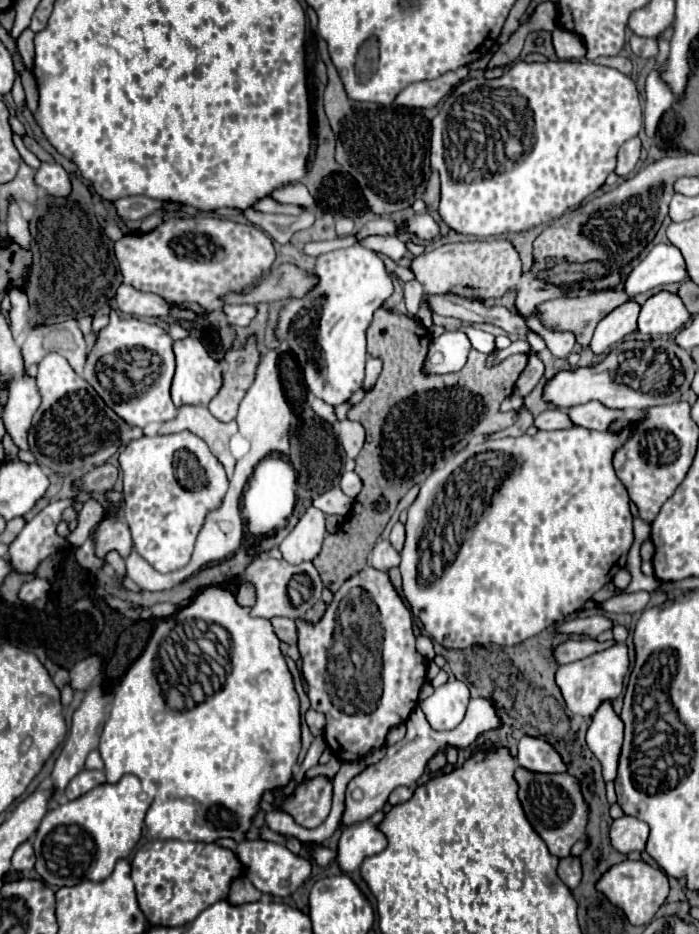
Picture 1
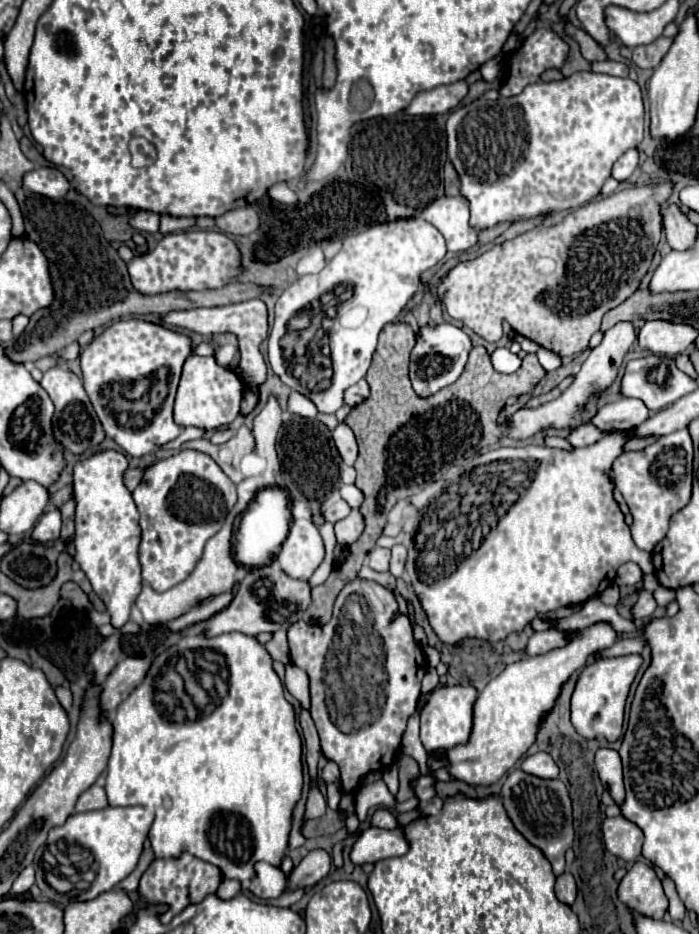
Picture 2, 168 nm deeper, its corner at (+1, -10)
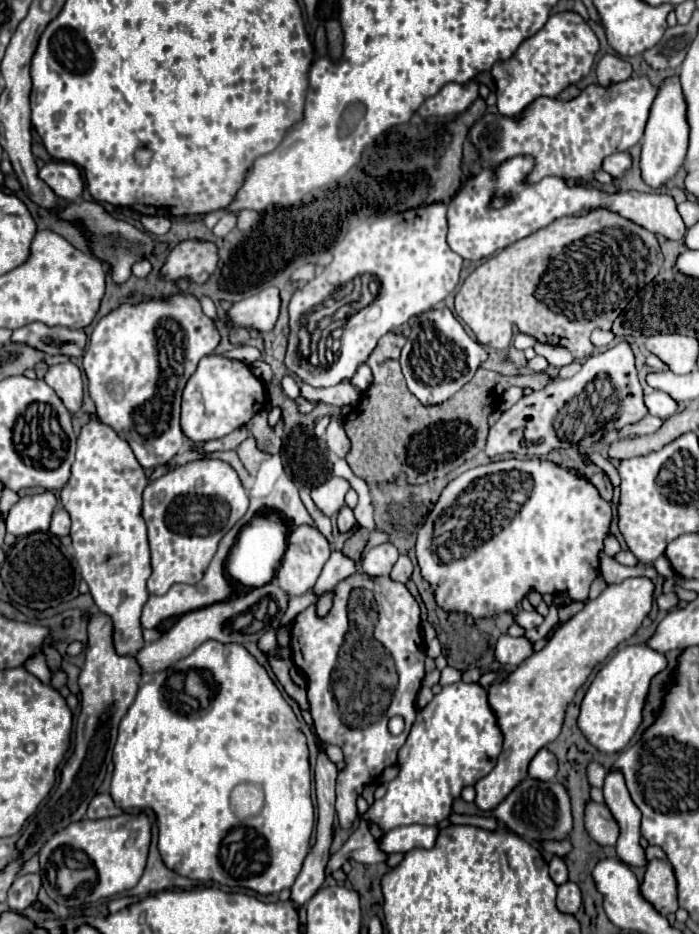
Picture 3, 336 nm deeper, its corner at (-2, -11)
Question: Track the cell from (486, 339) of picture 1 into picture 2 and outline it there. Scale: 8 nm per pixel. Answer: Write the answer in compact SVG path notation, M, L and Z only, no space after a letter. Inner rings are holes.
M496 348L492 354L490 354L490 362L494 366L496 372L502 372L502 374L510 374L510 372L516 372L522 364L522 360L512 354L508 348Z

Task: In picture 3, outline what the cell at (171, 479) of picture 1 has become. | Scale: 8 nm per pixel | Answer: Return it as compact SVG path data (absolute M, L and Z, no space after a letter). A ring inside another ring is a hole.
M219 459L193 461L151 481L143 493L143 519L149 531L153 569L147 591L163 595L175 583L195 585L205 575L219 541L245 515L247 507L249 495L237 471Z

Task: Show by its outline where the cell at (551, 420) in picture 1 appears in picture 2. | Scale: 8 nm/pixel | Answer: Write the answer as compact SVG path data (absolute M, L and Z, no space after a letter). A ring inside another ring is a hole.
M582 424L582 426L576 426L574 430L570 430L570 434L566 436L566 440L576 448L576 446L588 446L588 444L594 444L598 438L602 438L604 432L600 432L596 426L590 426L590 424Z

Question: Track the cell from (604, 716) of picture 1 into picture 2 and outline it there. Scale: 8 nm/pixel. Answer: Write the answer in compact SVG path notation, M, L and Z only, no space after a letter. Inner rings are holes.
M600 748L596 752L596 770L602 786L610 792L616 804L622 804L624 784L622 784L622 760L614 748Z

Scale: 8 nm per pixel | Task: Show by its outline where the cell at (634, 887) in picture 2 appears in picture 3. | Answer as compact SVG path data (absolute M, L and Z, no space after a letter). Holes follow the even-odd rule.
M667 859L649 861L641 883L641 893L661 915L677 911L677 879Z

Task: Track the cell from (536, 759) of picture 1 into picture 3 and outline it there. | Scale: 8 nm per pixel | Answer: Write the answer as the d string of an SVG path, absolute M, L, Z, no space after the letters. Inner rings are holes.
M541 749L533 757L533 761L529 765L529 777L531 779L539 779L539 781L551 781L555 777L555 773L557 773L555 755L551 751L547 751L547 749Z

